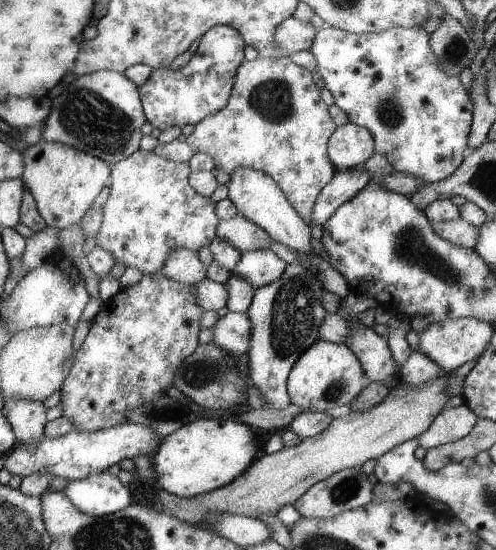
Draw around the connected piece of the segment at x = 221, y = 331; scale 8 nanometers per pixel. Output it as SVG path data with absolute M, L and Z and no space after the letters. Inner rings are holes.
M227 312L220 316L211 328L211 341L220 349L238 359L247 353L251 327L246 312Z

